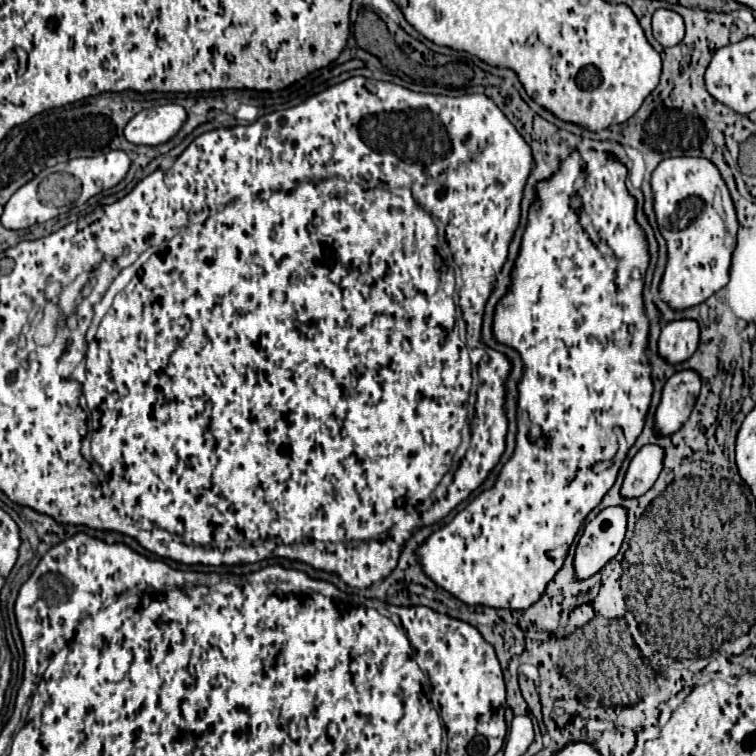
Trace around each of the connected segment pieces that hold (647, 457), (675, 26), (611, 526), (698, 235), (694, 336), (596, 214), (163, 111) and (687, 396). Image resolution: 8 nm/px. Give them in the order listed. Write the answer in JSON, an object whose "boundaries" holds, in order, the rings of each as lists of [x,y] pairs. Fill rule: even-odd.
{"boundaries":[[[[656,444],[644,446],[632,458],[632,462],[626,470],[620,494],[624,498],[638,498],[644,492],[648,492],[654,486],[660,470],[662,470],[662,458],[664,458],[662,448],[658,448]]],[[[658,8],[652,16],[652,34],[662,46],[676,46],[684,38],[684,20],[678,12]]],[[[604,508],[584,528],[574,552],[574,572],[578,580],[586,580],[600,572],[620,550],[626,534],[626,510]]],[[[706,158],[662,160],[650,178],[658,230],[666,240],[668,260],[658,292],[672,310],[684,310],[708,300],[728,284],[738,220],[728,188],[718,168]]],[[[676,320],[662,328],[658,338],[658,354],[668,364],[686,362],[698,346],[700,328],[696,320]]],[[[590,150],[590,154],[580,154],[580,152],[572,152],[562,164],[560,170],[546,182],[542,182],[538,186],[538,202],[532,208],[530,216],[528,216],[528,226],[524,230],[522,236],[522,246],[520,246],[520,254],[516,258],[514,264],[514,272],[512,272],[512,286],[510,292],[500,300],[496,314],[494,314],[494,336],[498,342],[508,344],[512,348],[516,348],[520,352],[520,356],[524,358],[524,378],[518,386],[520,390],[520,408],[526,410],[528,420],[530,420],[530,428],[542,428],[546,434],[546,448],[542,450],[534,438],[530,436],[530,430],[526,430],[524,436],[516,438],[516,450],[510,458],[510,462],[506,462],[506,466],[502,468],[498,482],[494,488],[482,492],[474,502],[470,502],[462,512],[456,514],[456,518],[446,524],[444,528],[440,528],[438,532],[430,534],[430,538],[418,548],[418,558],[420,564],[426,572],[428,578],[432,578],[438,586],[442,586],[444,590],[448,590],[450,594],[454,594],[456,598],[460,598],[466,604],[480,604],[480,606],[490,606],[490,608],[512,608],[512,610],[524,610],[528,606],[532,606],[536,600],[540,600],[546,584],[554,578],[554,574],[562,568],[564,558],[568,556],[570,544],[574,542],[584,518],[600,504],[600,500],[604,498],[604,494],[612,488],[618,470],[626,458],[626,452],[632,448],[632,444],[636,442],[638,434],[644,428],[644,418],[650,406],[650,396],[652,396],[652,380],[650,380],[650,364],[646,358],[646,342],[648,342],[648,318],[644,314],[644,304],[642,304],[642,284],[644,284],[644,274],[648,268],[648,244],[644,238],[644,232],[640,230],[640,226],[634,220],[634,198],[628,194],[626,190],[626,168],[624,164],[620,164],[618,160]],[[582,172],[588,172],[588,178],[584,182],[584,190],[582,190],[582,202],[584,202],[584,210],[590,210],[594,228],[600,234],[600,240],[606,242],[612,250],[610,256],[602,254],[594,242],[588,238],[588,234],[582,230],[578,214],[572,208],[572,192],[574,192],[574,182],[578,180],[578,176]]],[[[164,104],[158,108],[148,108],[136,114],[126,130],[124,136],[132,144],[144,144],[144,146],[158,146],[168,142],[178,134],[182,124],[186,122],[188,114],[178,104]]],[[[694,370],[676,372],[662,390],[662,400],[654,416],[654,434],[670,436],[688,420],[700,394],[700,376]]]]}

